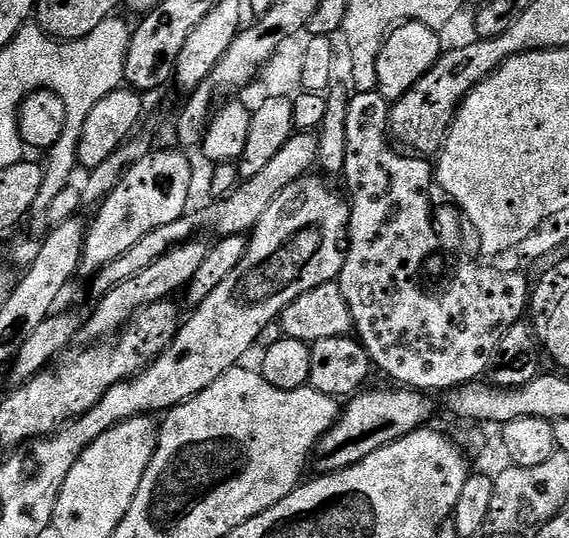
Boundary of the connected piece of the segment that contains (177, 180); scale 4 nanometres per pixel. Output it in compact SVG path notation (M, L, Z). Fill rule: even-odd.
M152 150L123 175L121 182L98 205L99 217L87 224L80 277L94 277L109 262L121 258L129 246L137 246L145 234L153 234L153 230L161 230L161 226L169 226L169 222L177 222L185 215L191 200L191 164L179 152Z

